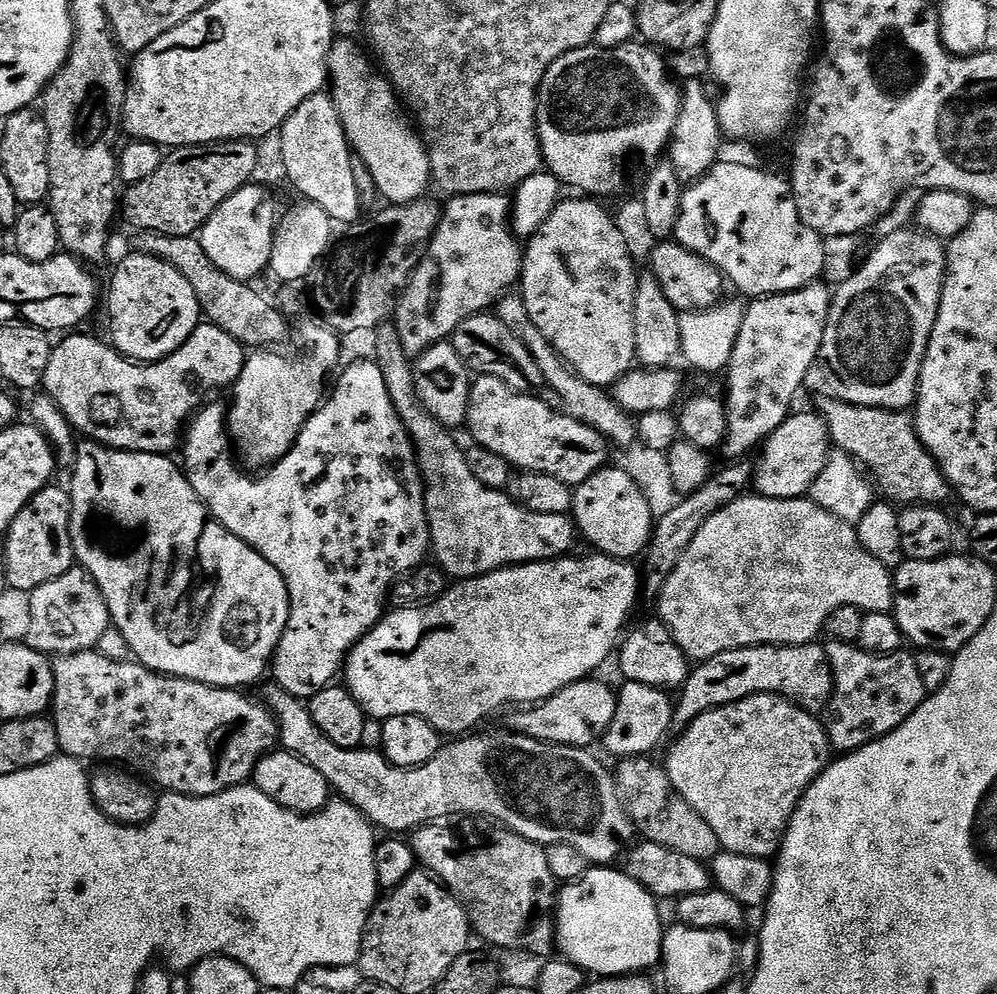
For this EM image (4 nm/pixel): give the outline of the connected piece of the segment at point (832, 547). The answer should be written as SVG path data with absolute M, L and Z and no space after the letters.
M755 494L737 495L736 499L720 508L712 516L706 518L700 529L694 534L694 538L684 547L682 558L672 572L663 577L664 589L660 592L659 619L672 631L672 636L678 642L678 646L684 651L689 661L703 662L722 654L731 648L749 648L759 644L811 644L821 635L826 618L830 618L833 610L838 606L854 606L861 612L892 612L894 608L894 576L874 554L870 554L856 541L856 529L851 523L826 511L815 504L809 498L798 500L779 500L778 498L766 498Z

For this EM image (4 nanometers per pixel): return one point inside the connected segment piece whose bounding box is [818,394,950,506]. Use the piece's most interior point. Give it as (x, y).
(899, 466)

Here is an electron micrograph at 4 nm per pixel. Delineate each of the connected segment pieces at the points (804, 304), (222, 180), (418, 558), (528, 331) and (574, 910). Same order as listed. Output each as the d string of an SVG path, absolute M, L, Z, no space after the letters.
M824 282L808 284L793 292L783 292L777 296L762 296L753 299L744 309L742 324L736 335L734 348L730 354L730 360L726 369L728 385L724 388L722 399L726 412L728 429L724 435L722 453L724 460L728 462L741 461L747 452L761 447L763 441L767 440L782 422L793 411L792 403L808 376L808 371L817 367L820 359L820 347L822 346L822 334L826 328L828 308L832 305L833 293L828 292Z
M220 140L217 144L192 144L188 148L173 148L161 159L158 170L154 170L154 174L150 174L146 178L142 178L142 182L137 184L129 184L122 192L122 212L124 208L124 220L128 224L133 224L133 229L141 232L157 232L158 234L166 234L167 236L196 236L203 227L211 214L217 210L221 204L230 198L240 188L244 187L251 181L252 175L256 172L256 148L255 143L247 140Z
M375 359L356 360L353 364L343 365L344 373L336 380L336 385L331 385L326 399L320 407L305 420L300 433L292 443L292 449L278 461L275 461L260 477L247 476L240 472L236 464L232 464L232 452L228 449L229 433L226 431L226 408L225 405L208 404L199 409L188 420L186 431L182 436L182 448L184 444L184 464L182 471L184 477L190 482L194 494L204 503L208 509L208 515L213 520L222 525L230 534L234 534L242 542L246 542L274 570L278 570L285 582L288 591L288 624L284 627L284 632L280 635L280 641L276 651L272 653L270 661L271 679L282 690L294 694L305 702L312 699L314 694L318 694L323 688L329 687L332 680L337 679L338 671L345 661L346 655L351 651L352 646L357 643L380 621L381 616L385 615L384 600L389 599L390 589L397 579L419 568L425 563L424 555L427 557L430 552L430 537L428 535L428 515L424 509L424 482L420 474L420 469L416 462L416 453L411 436L408 435L406 426L398 418L394 410L394 402L390 398L390 390L386 390L386 382L382 378L382 370L378 370Z
M519 294L500 296L494 304L494 314L506 326L510 326L510 330L514 330L514 334L522 342L522 346L526 346L526 350L530 350L534 362L538 362L538 370L544 379L543 387L554 390L564 399L568 415L578 418L578 422L586 422L586 426L598 430L598 434L602 434L609 445L616 447L617 444L620 448L628 448L631 444L637 443L633 417L626 410L622 410L622 406L618 406L614 402L609 391L598 387L597 384L586 382L586 378L582 378L575 370L569 368L568 363L552 349L550 342L546 342L546 338L540 333L538 326L534 326L534 322L530 318L530 310L526 310L523 296Z
M592 866L584 873L581 880L575 880L572 884L565 884L558 892L558 907L554 912L554 944L558 949L559 955L563 959L569 960L571 964L576 964L586 974L591 974L596 978L611 978L614 976L630 976L633 974L644 974L661 963L662 953L664 950L664 934L666 931L665 925L660 925L660 912L656 909L658 905L657 897L650 895L640 883L634 878L630 878L627 872L616 866Z

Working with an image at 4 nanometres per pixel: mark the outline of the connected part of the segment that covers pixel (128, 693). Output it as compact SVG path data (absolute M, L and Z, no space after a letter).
M99 650L55 657L52 674L54 692L50 719L56 728L60 752L81 762L98 760L94 762L127 766L137 777L151 782L156 788L164 788L160 790L165 793L213 796L236 788L251 781L257 761L278 744L276 719L263 703L256 701L255 704L240 690L211 688L202 682L163 676L161 672L151 672L135 659L111 660Z

